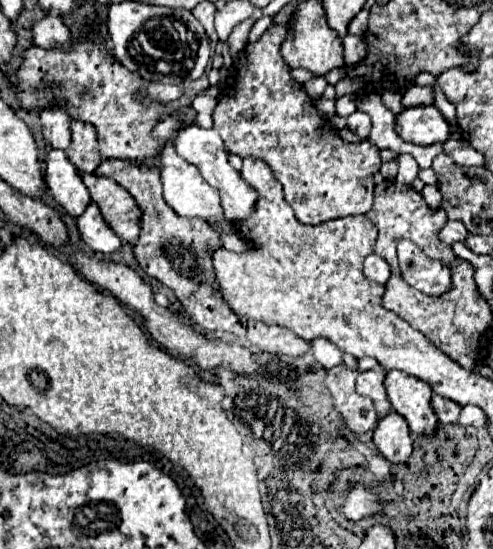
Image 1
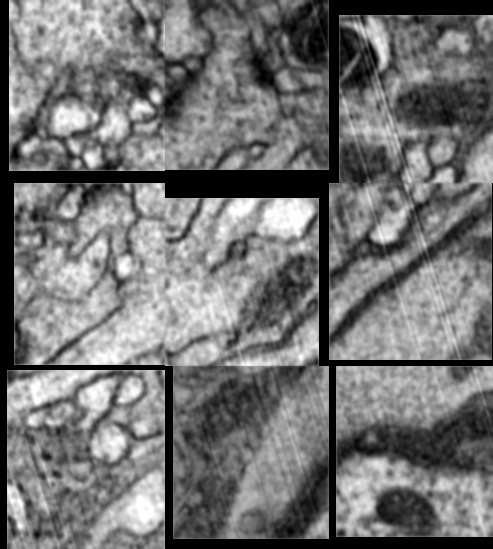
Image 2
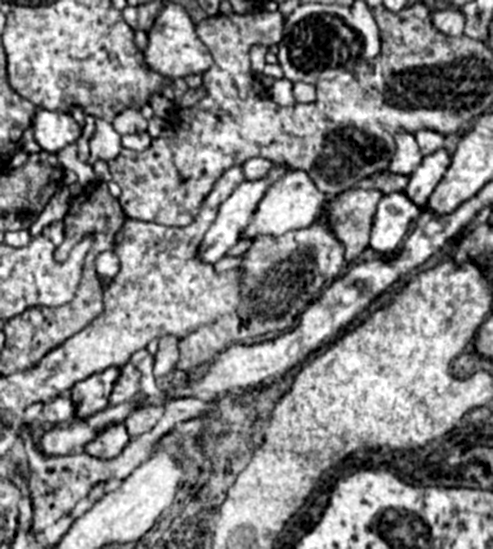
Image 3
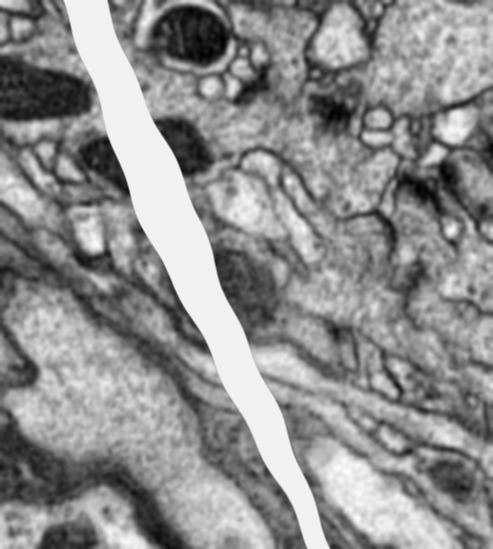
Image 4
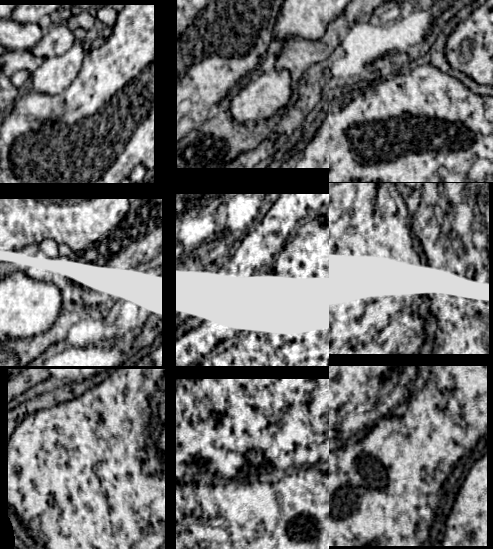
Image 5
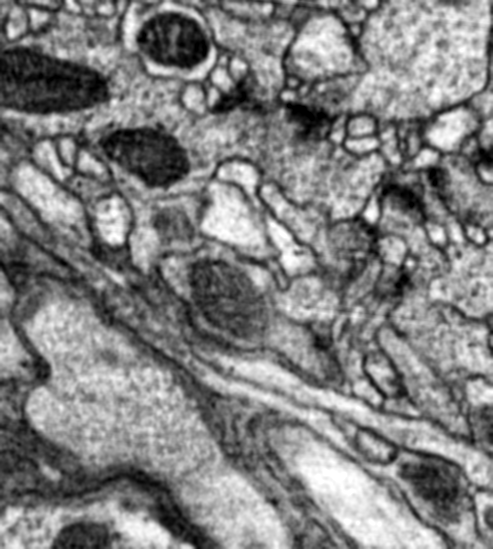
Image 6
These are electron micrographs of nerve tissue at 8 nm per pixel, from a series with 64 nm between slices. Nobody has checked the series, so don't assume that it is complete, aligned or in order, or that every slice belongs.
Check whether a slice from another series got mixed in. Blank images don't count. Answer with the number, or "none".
5

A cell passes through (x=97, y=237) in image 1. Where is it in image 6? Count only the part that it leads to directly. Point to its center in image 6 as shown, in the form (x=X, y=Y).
(x=112, y=219)

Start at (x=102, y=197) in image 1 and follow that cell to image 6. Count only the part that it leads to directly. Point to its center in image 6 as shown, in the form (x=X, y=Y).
(x=164, y=227)

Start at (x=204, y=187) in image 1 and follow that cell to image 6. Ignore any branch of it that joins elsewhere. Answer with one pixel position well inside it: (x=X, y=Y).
(x=228, y=218)

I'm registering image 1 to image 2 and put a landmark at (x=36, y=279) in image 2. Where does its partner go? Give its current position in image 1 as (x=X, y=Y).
(x=470, y=280)

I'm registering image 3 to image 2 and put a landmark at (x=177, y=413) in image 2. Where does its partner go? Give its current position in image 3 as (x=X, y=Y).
(x=169, y=424)

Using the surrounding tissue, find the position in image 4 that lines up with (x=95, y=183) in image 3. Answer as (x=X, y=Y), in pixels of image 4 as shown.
(x=411, y=178)

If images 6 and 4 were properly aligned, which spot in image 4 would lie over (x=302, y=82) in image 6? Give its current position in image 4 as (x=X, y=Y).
(x=323, y=74)

